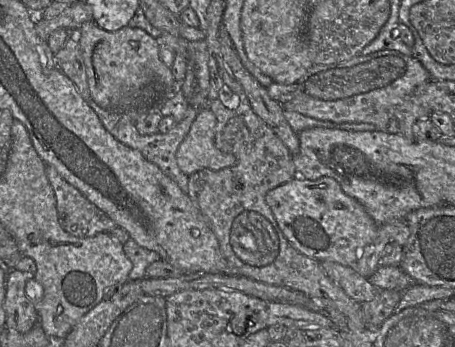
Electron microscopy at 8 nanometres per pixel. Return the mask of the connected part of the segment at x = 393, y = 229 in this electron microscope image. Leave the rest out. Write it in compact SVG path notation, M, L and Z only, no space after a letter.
M296 175L270 190L265 200L289 243L319 262L333 261L352 266L367 245L389 239L403 247L410 236L405 220L378 224L356 199L345 194L340 184L328 176L309 180Z

